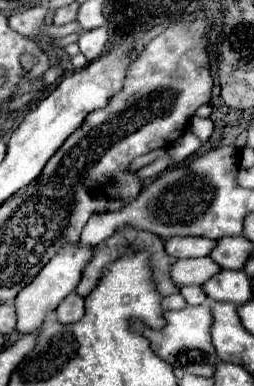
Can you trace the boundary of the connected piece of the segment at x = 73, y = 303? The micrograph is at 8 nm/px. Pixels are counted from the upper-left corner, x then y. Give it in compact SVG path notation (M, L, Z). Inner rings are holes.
M71 292L55 310L55 316L59 322L63 324L73 324L77 320L81 320L85 314L85 300L81 296L77 296L75 292Z

